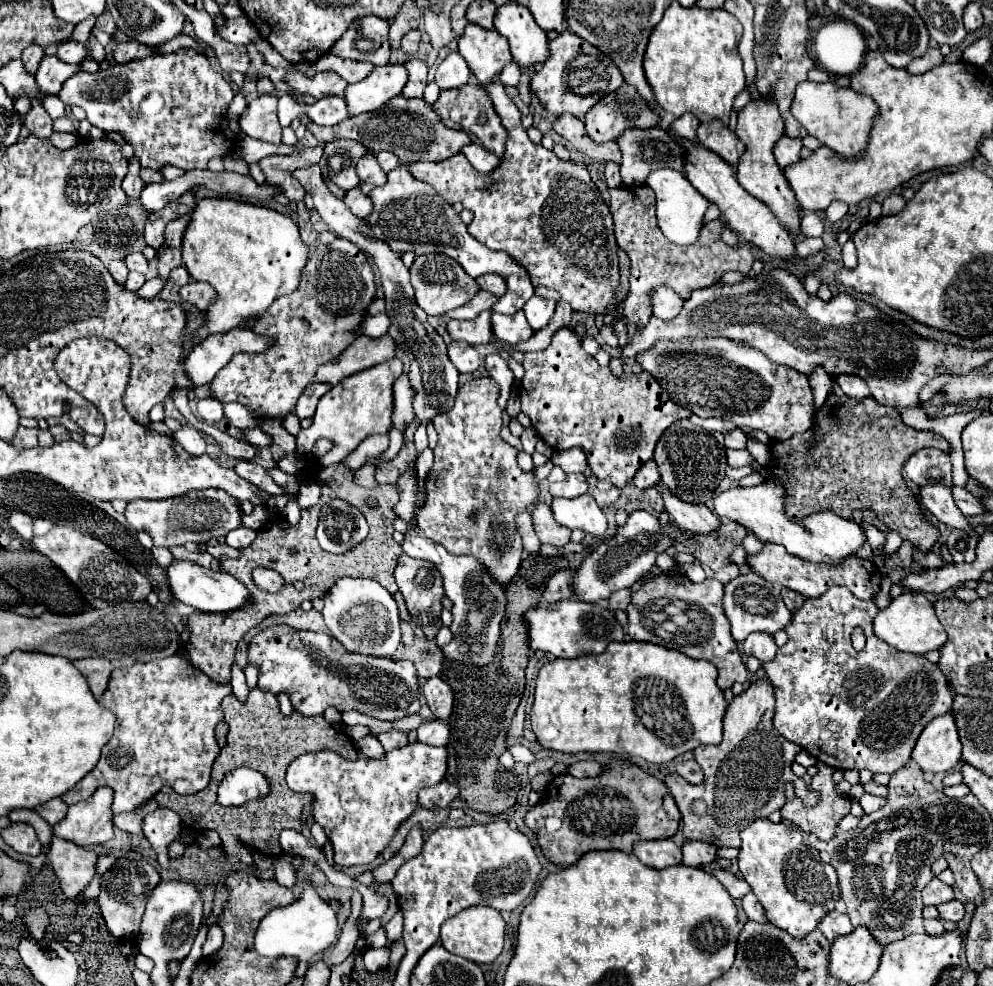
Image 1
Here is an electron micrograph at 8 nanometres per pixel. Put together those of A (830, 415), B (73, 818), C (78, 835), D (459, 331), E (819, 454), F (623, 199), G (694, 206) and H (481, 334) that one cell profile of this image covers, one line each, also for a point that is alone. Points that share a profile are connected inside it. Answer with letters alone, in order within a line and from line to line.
A E
B C
D H
F
G

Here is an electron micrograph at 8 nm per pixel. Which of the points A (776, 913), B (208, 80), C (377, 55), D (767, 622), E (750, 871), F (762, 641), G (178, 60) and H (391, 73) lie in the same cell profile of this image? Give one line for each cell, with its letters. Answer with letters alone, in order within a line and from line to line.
A E
B G
C
D
F
H

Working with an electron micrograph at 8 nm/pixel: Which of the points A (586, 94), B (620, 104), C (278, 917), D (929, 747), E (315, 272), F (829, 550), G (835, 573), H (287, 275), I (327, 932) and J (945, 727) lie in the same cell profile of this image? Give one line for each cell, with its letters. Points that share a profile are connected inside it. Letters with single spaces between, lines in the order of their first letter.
A
B
C I
D J
E
F
G
H

